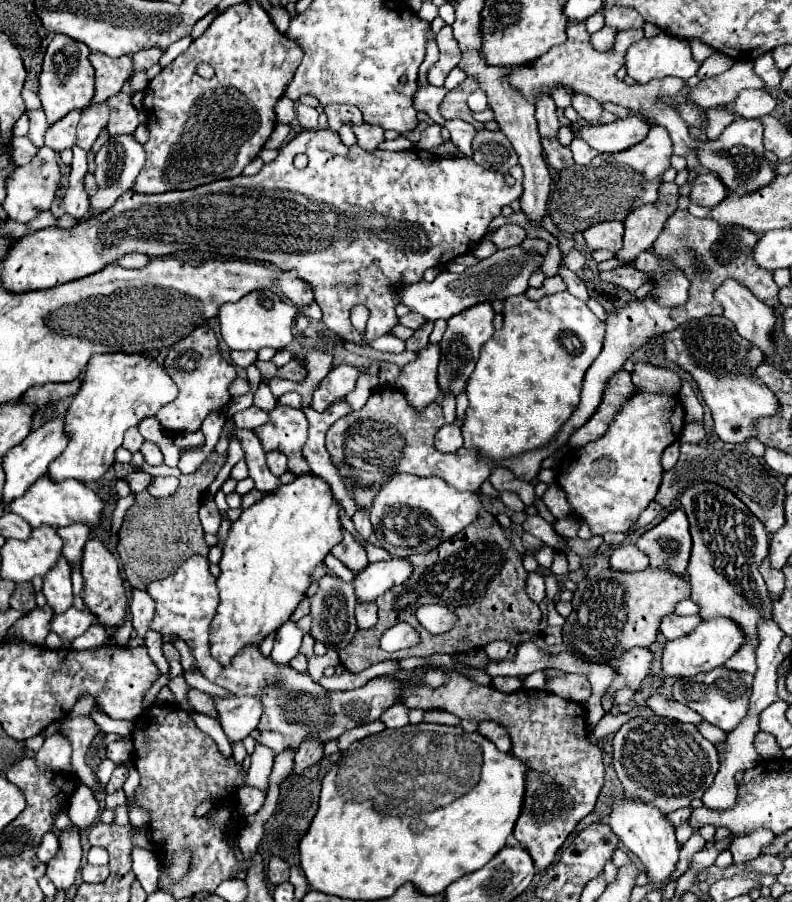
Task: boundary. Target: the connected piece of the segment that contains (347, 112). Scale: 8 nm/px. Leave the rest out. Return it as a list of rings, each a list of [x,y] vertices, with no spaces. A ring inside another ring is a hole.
[[[328,106],[328,108],[324,108],[324,112],[326,112],[328,124],[334,132],[338,132],[344,124],[350,124],[350,126],[364,124],[362,114],[360,114],[360,110],[356,110],[356,106]]]

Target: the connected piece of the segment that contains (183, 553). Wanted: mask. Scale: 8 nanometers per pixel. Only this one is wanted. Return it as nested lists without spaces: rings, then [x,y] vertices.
[[[222,458],[214,460],[216,460],[214,466],[204,464],[198,472],[180,476],[180,490],[172,498],[152,498],[148,492],[136,494],[136,504],[126,512],[124,524],[118,532],[120,536],[118,554],[122,558],[124,572],[132,588],[146,590],[150,580],[168,578],[190,556],[194,554],[208,556],[210,546],[204,542],[204,532],[198,520],[198,508],[206,488],[214,480],[214,468],[220,470]]]

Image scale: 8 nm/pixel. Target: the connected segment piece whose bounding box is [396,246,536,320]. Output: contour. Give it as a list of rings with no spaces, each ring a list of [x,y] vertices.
[[[514,246],[498,250],[490,258],[484,258],[480,264],[466,268],[462,274],[440,272],[432,282],[420,280],[416,284],[398,286],[396,294],[400,298],[400,304],[408,306],[410,312],[422,314],[428,320],[438,320],[438,318],[448,320],[450,316],[458,314],[460,310],[466,310],[468,306],[474,306],[476,302],[492,302],[524,292],[528,288],[528,278],[534,268],[536,264],[530,262],[530,254],[526,254],[520,246]]]

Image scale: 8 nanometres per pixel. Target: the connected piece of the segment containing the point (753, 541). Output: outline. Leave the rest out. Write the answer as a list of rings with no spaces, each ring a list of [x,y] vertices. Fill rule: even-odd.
[[[702,482],[692,488],[688,488],[680,496],[682,508],[690,522],[690,534],[692,534],[692,558],[688,564],[690,574],[690,586],[692,594],[690,598],[700,606],[700,618],[732,618],[746,640],[758,640],[758,622],[762,618],[772,618],[774,604],[770,600],[770,592],[766,588],[766,582],[762,574],[758,572],[762,560],[768,556],[768,542],[770,534],[766,532],[764,524],[748,510],[744,502],[740,502],[730,490],[722,486],[714,486],[712,482]]]

